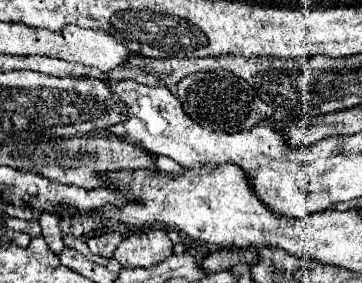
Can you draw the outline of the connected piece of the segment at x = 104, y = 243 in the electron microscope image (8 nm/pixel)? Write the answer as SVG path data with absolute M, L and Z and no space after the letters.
M112 231L112 233L104 233L100 237L88 239L88 247L94 255L100 255L104 259L112 259L112 253L120 241L122 241L122 235L118 231Z

